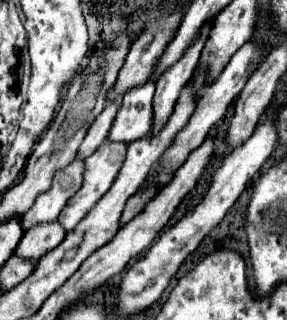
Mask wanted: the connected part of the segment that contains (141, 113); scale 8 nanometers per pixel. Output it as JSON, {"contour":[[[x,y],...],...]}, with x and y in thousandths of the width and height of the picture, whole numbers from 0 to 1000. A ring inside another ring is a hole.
{"contour":[[[530,250],[488,263],[488,275],[460,275],[460,288],[432,300],[418,350],[404,356],[404,375],[376,419],[376,438],[453,450],[509,425],[530,400],[530,300]]]}

